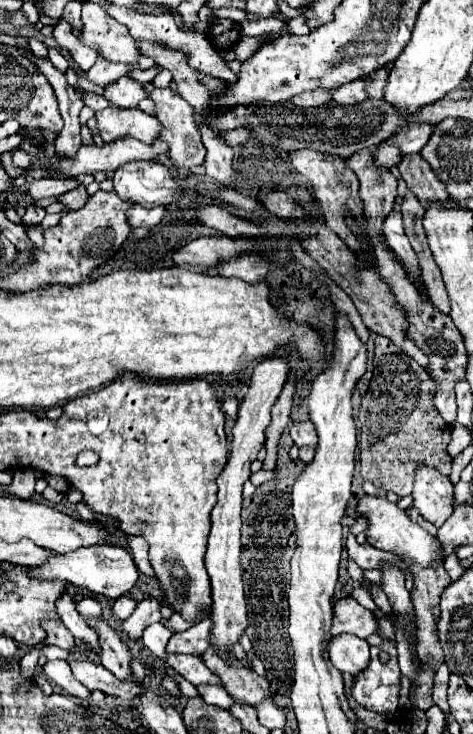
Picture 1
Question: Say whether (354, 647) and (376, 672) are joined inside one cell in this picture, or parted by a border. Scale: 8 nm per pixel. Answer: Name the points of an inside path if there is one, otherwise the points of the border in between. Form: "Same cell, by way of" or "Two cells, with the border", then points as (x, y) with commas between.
Two cells, with the border (351, 678), (356, 677), (357, 674), (360, 674), (362, 671), (365, 671), (367, 669), (370, 660), (370, 653), (372, 651)

